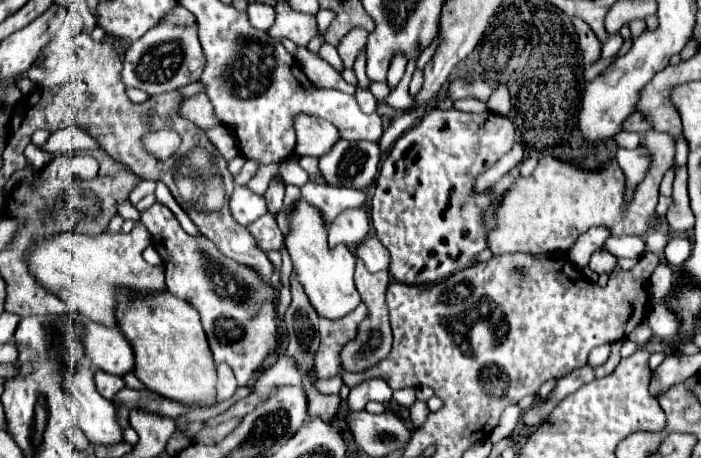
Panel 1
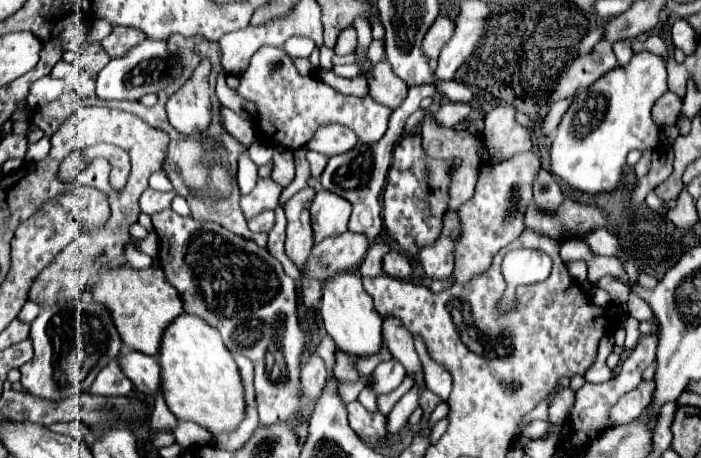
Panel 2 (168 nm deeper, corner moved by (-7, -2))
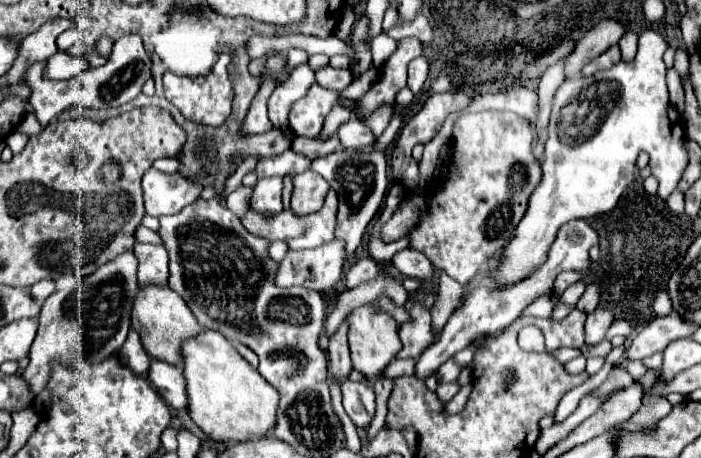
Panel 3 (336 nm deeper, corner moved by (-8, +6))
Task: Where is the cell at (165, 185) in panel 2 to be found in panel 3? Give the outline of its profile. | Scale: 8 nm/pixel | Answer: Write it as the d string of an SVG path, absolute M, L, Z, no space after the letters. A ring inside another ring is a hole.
M180 154L172 156L172 158L162 158L162 160L154 162L154 168L162 170L162 172L176 172L178 166L180 166Z

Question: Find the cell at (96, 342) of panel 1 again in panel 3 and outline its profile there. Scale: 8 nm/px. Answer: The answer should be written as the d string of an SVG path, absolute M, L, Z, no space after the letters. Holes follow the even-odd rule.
M152 360L150 370L148 370L148 378L152 382L152 386L160 392L160 396L166 400L166 404L170 404L176 410L186 412L186 378L182 374L180 366L172 366L168 362L160 362L160 360Z

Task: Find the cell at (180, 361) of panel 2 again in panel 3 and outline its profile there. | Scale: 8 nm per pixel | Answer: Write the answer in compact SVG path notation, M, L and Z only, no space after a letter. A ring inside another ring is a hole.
M204 330L200 336L184 342L182 356L190 418L210 440L252 442L274 430L278 392L274 392L274 386L270 386L222 334Z

